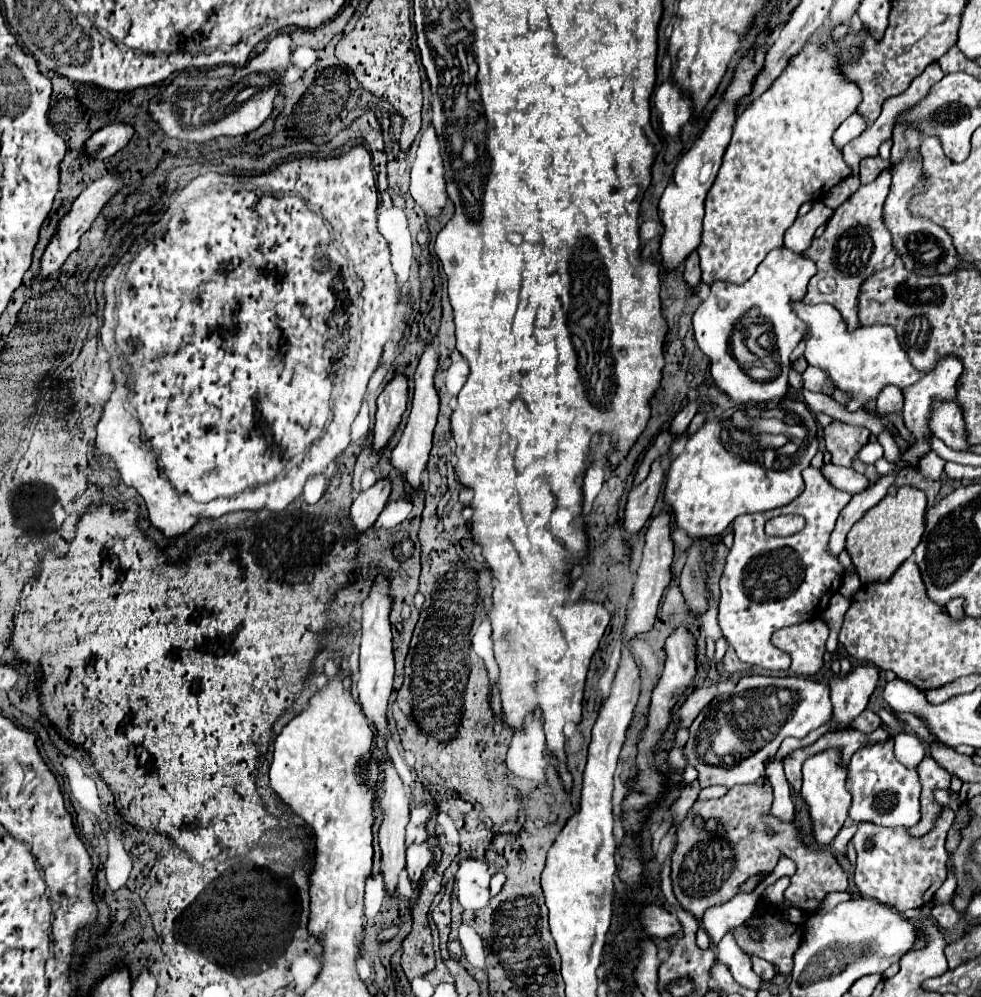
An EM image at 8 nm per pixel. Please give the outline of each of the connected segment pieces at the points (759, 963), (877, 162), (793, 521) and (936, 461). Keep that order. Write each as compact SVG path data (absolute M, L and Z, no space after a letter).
M752 955L750 961L752 961L752 969L756 971L756 975L760 975L764 981L768 981L768 979L772 979L772 977L776 975L774 967L772 967L768 961L764 961L764 959L756 957L756 955Z
M872 157L860 163L860 183L868 185L874 177L878 177L878 173L882 169L888 169L888 161L882 161L880 157Z
M782 515L782 517L770 519L766 523L766 533L786 537L786 535L794 535L794 533L802 531L804 525L806 525L806 521L800 515Z
M930 451L920 459L916 467L922 471L922 475L926 479L940 479L945 463L944 459L934 453L934 451Z

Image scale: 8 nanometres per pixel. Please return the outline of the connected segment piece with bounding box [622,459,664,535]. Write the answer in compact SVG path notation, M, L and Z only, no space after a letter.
M656 459L652 463L650 475L628 493L624 519L622 519L622 527L626 533L638 535L640 529L644 527L644 523L648 521L648 517L658 501L658 495L660 495L662 477L664 477L664 471L660 467L660 459Z

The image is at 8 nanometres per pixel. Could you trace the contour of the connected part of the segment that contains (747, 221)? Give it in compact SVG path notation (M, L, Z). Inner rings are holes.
M808 45L792 59L792 65L788 65L772 87L738 115L722 167L706 197L704 231L698 247L702 281L706 285L716 281L740 285L748 281L760 261L772 249L782 247L784 233L794 223L800 205L822 199L834 185L850 175L848 165L842 159L842 151L832 143L832 133L856 111L860 97L860 89L838 75L836 55L826 51L824 45Z

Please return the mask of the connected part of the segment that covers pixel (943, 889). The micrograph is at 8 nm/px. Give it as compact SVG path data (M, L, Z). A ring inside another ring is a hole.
M947 861L947 878L935 893L935 904L945 903L950 900L957 886L956 878L953 875L952 861Z

